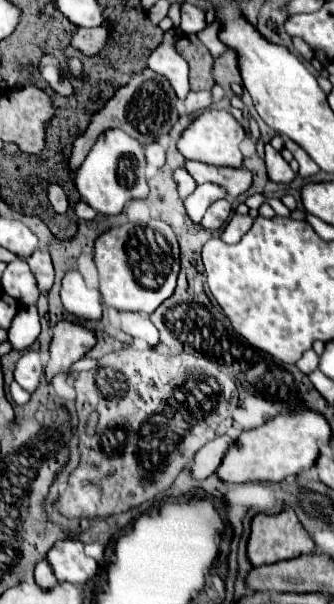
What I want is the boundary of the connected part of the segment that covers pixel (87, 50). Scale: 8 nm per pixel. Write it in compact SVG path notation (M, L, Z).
M110 26L79 28L73 34L71 46L85 56L97 55L104 47L110 33Z

